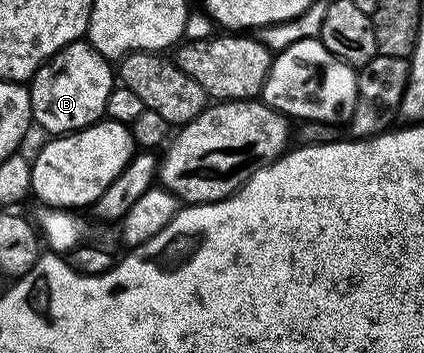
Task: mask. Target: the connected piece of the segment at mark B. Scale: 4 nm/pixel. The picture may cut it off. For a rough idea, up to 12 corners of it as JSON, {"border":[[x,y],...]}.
{"border":[[87,41],[30,80],[32,118],[49,136],[101,122],[114,67]]}

